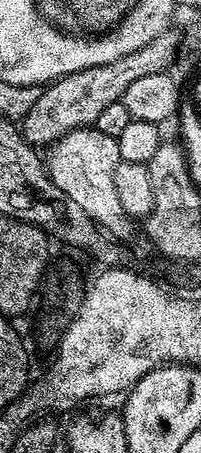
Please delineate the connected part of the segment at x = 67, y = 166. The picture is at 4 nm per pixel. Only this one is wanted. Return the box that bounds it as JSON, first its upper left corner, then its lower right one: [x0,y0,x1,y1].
[44,126,135,242]

